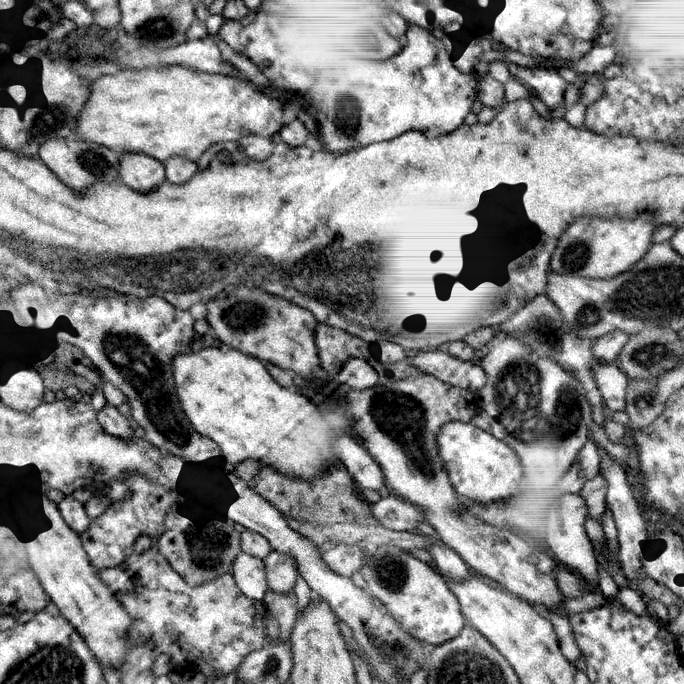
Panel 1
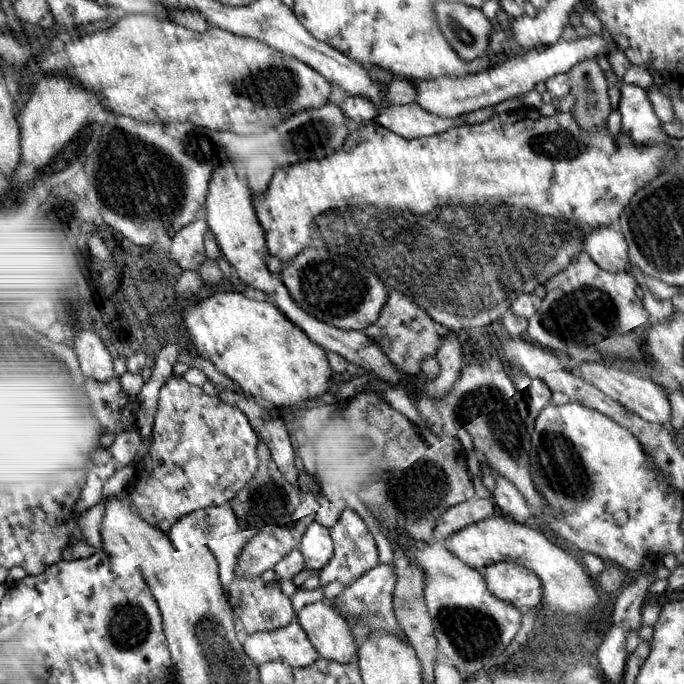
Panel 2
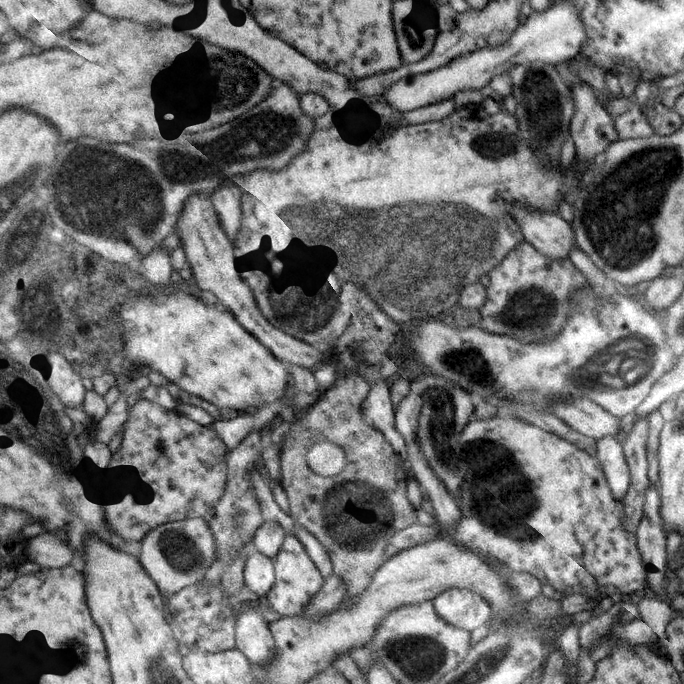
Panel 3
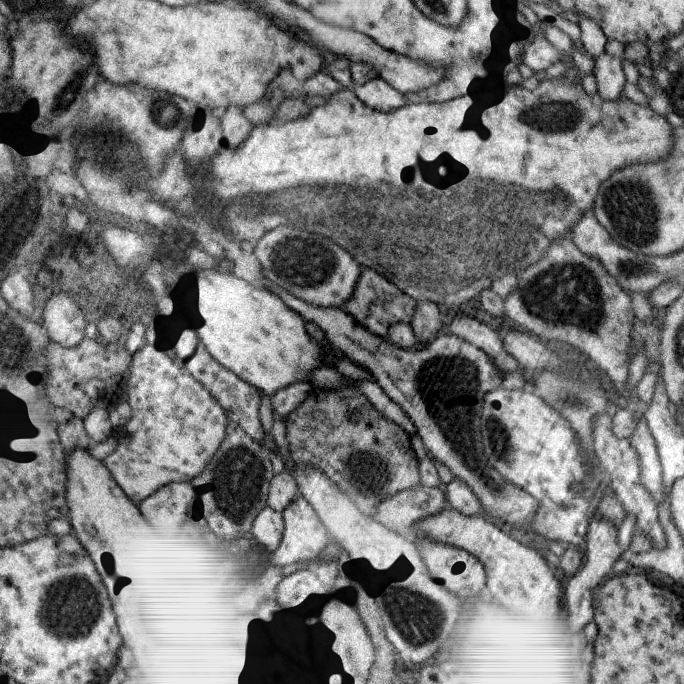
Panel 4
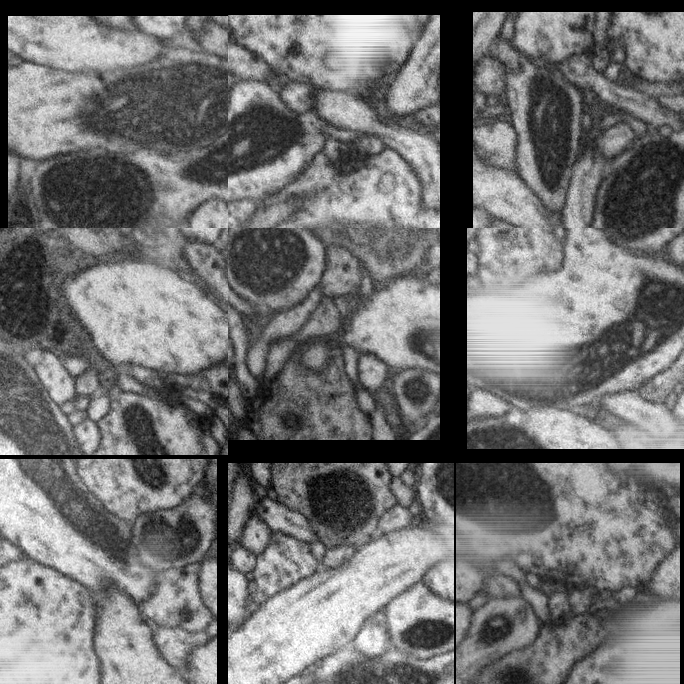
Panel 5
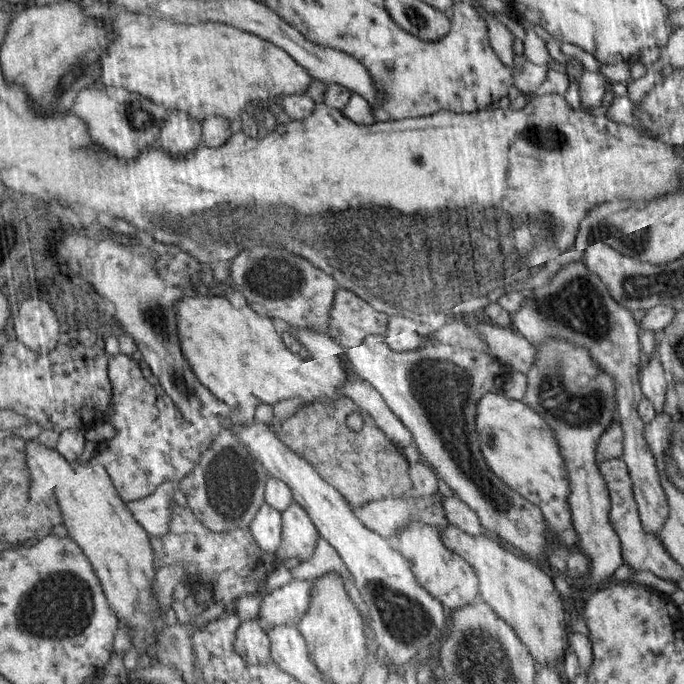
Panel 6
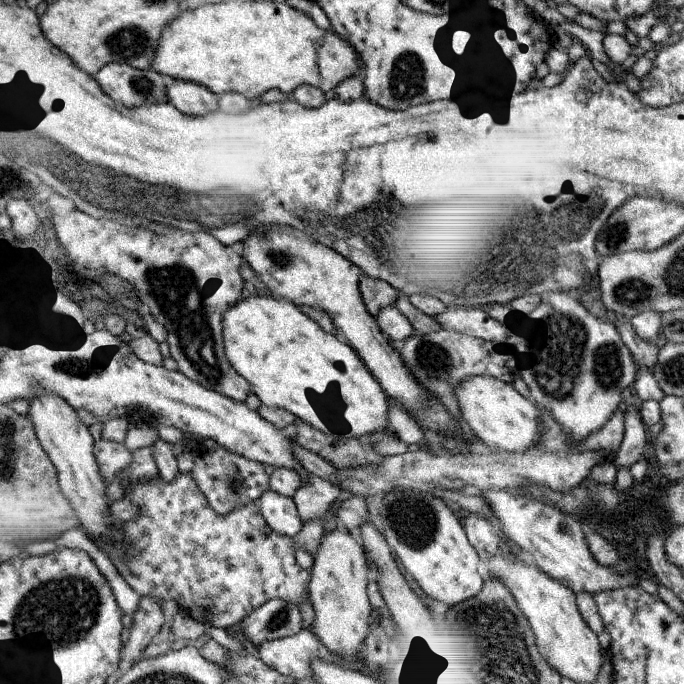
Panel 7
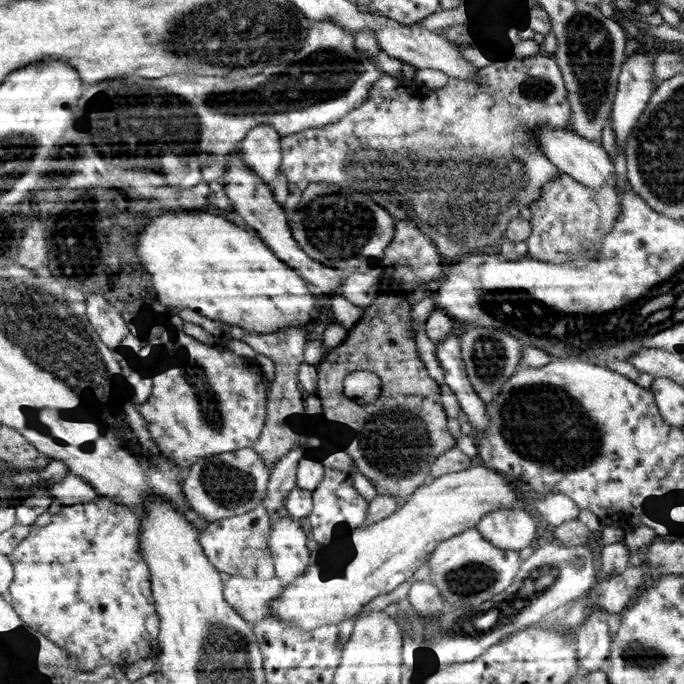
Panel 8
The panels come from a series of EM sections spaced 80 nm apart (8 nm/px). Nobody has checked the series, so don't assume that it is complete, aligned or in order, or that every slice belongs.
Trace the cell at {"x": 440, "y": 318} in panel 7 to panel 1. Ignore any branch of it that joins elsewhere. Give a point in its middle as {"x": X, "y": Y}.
{"x": 457, "y": 372}

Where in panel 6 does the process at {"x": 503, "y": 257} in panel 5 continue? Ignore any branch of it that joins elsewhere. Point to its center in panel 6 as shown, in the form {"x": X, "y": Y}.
{"x": 575, "y": 306}

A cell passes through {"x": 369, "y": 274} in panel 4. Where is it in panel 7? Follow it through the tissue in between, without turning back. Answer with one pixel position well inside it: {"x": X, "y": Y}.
{"x": 377, "y": 294}

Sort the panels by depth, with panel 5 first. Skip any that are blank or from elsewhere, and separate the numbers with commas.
5, 8, 3, 2, 4, 6, 1, 7

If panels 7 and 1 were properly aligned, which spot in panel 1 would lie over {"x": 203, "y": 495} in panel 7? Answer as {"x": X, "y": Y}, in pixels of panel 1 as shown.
{"x": 177, "y": 557}

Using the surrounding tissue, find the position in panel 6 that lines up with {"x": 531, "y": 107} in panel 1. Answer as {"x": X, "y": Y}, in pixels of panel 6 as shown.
{"x": 571, "y": 97}

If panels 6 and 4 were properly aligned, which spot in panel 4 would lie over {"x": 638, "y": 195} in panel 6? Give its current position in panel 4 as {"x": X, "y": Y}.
{"x": 659, "y": 170}

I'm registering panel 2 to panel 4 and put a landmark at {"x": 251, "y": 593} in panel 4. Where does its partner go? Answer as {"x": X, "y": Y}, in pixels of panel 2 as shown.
{"x": 304, "y": 608}

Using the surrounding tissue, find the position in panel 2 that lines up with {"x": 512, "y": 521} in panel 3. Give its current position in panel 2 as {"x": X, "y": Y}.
{"x": 568, "y": 495}

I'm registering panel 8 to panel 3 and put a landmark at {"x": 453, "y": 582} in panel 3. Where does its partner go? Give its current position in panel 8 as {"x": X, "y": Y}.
{"x": 495, "y": 508}

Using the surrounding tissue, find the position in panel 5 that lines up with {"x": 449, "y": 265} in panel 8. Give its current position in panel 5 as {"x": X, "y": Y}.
{"x": 378, "y": 298}

